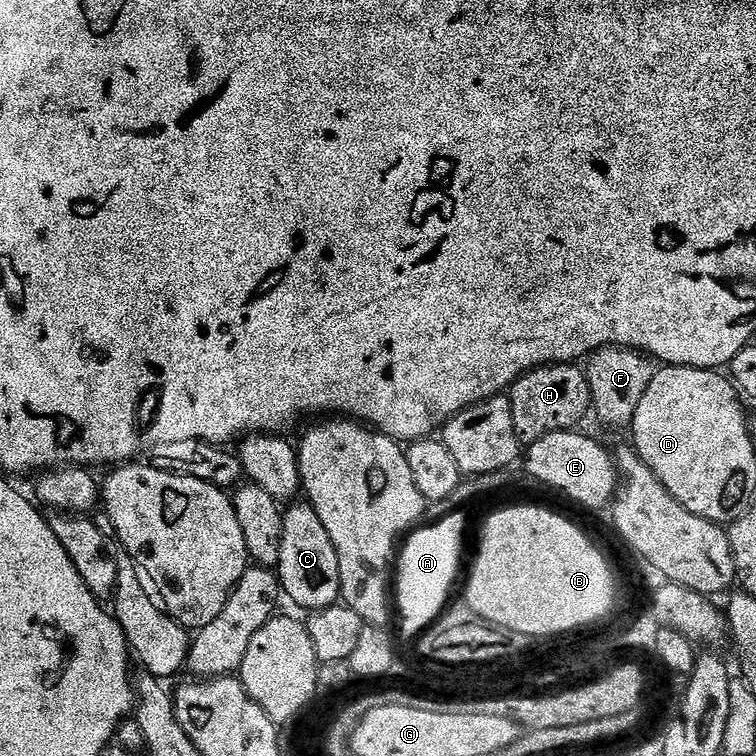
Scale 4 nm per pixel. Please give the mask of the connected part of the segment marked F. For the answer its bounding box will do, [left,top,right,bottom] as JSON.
[586,348,658,429]

